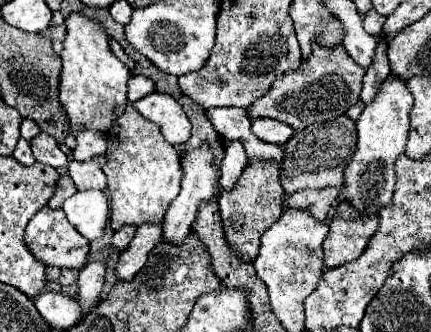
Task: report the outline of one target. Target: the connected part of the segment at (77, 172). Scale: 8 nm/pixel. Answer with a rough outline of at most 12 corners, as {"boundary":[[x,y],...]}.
{"boundary":[[104,157],[70,161],[68,175],[80,191],[106,189]]}

